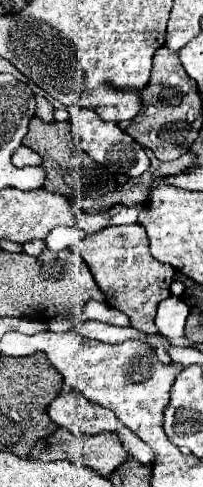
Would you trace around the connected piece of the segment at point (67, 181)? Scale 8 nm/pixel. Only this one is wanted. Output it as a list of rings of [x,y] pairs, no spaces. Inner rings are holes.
[[[33,116],[29,122],[29,132],[23,140],[23,146],[35,150],[41,158],[43,164],[41,168],[45,170],[45,190],[53,194],[61,194],[67,198],[101,198],[103,194],[111,192],[117,188],[117,182],[109,170],[103,166],[97,166],[83,150],[75,148],[71,134],[69,134],[69,122],[43,122],[41,118]],[[85,168],[85,174],[81,174]]]

